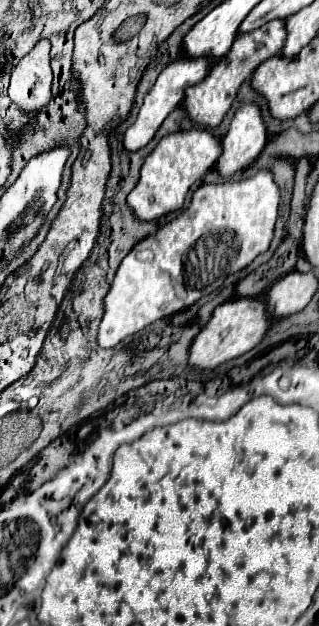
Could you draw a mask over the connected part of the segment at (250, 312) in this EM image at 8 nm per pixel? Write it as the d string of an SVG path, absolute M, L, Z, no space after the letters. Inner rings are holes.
M238 297L218 305L206 323L206 327L194 337L190 347L190 365L196 369L214 369L238 355L244 355L252 347L256 347L268 331L268 315L266 303L256 297Z

